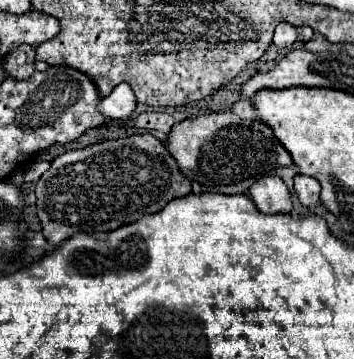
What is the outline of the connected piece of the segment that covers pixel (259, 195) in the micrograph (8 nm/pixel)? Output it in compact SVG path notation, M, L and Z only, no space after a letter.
M260 176L250 186L250 198L262 214L288 214L292 210L290 192L278 176Z

